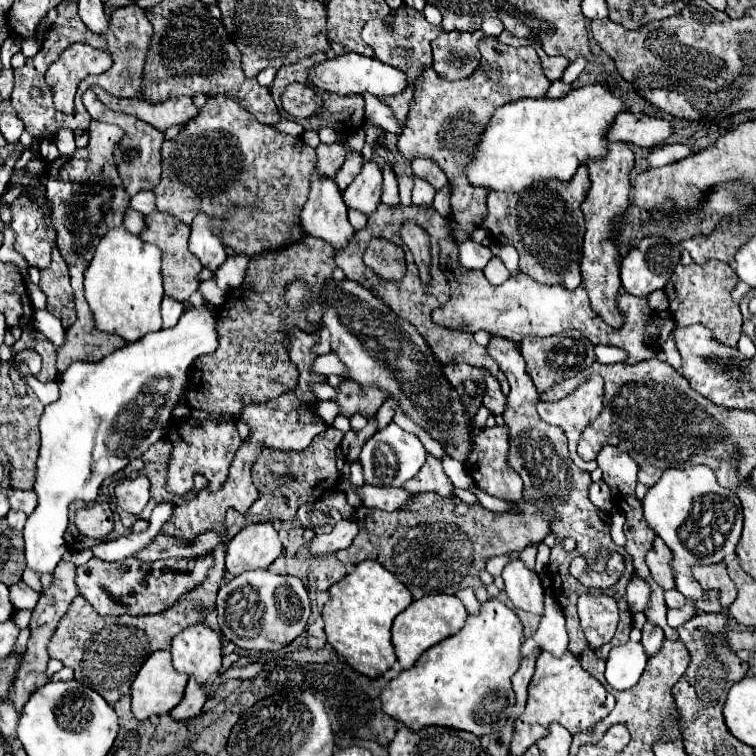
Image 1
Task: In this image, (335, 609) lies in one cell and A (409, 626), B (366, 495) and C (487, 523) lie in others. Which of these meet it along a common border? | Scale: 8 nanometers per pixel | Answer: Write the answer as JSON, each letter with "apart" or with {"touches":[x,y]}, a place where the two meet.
{"A":{"touches":[391,627]},"B":"apart","C":{"touches":[391,572]}}

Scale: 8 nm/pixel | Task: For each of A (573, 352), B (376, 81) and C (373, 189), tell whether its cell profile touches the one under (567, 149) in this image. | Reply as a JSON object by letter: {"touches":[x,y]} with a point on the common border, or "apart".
{"A":"apart","B":"apart","C":"apart"}

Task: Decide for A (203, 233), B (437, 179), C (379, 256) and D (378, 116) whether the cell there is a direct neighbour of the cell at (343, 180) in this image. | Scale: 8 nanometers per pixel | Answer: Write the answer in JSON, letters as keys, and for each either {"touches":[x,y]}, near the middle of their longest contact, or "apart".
{"A":"apart","B":"apart","C":"apart","D":"apart"}

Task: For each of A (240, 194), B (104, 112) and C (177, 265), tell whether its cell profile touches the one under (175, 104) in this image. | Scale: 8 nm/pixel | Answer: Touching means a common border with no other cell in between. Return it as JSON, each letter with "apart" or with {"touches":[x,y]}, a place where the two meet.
{"A":{"touches":[193,118]},"B":{"touches":[140,119]},"C":"apart"}

